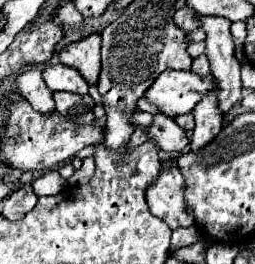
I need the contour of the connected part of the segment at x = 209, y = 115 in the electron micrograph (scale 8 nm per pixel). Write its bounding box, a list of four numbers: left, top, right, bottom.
[191,87,223,151]

